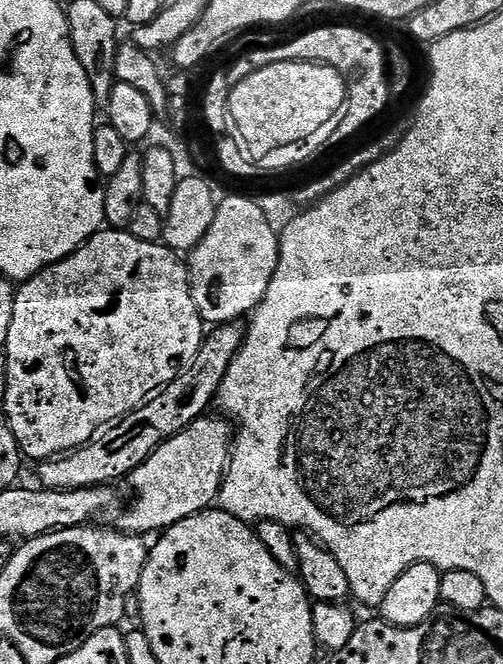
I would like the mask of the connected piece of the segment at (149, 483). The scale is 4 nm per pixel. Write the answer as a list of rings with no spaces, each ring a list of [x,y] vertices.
[[[212,415],[199,416],[193,424],[186,426],[186,430],[182,430],[178,434],[174,434],[174,438],[162,442],[162,446],[155,448],[150,454],[150,458],[146,458],[146,462],[142,462],[142,466],[134,469],[130,483],[132,483],[133,490],[136,491],[136,501],[128,509],[125,507],[119,513],[119,516],[121,515],[120,524],[118,523],[119,531],[130,532],[134,536],[144,536],[149,534],[148,532],[160,534],[165,528],[174,526],[217,503],[220,487],[224,485],[224,476],[228,473],[228,463],[232,461],[234,428],[223,415],[220,415],[221,417]]]

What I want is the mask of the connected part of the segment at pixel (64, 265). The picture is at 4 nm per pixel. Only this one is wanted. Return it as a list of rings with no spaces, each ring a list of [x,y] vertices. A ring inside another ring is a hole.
[[[127,230],[96,232],[77,252],[70,254],[65,260],[59,260],[57,264],[51,264],[37,276],[23,281],[16,292],[14,314],[10,318],[10,334],[8,341],[2,346],[8,357],[8,381],[2,408],[21,453],[27,459],[29,456],[30,459],[36,460],[35,462],[43,462],[74,452],[87,444],[101,430],[129,416],[145,400],[155,396],[161,388],[179,378],[196,361],[200,347],[204,344],[205,335],[206,325],[192,297],[192,282],[188,269],[185,261],[177,253],[163,243],[142,242],[130,235]]]

